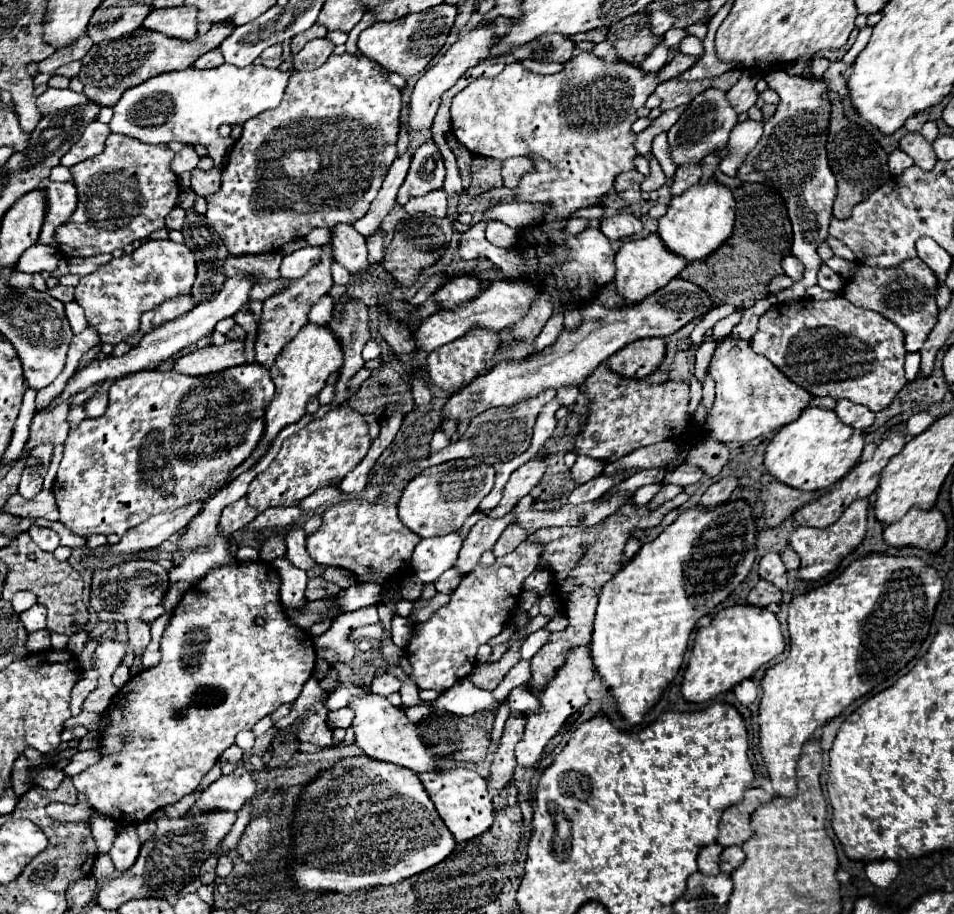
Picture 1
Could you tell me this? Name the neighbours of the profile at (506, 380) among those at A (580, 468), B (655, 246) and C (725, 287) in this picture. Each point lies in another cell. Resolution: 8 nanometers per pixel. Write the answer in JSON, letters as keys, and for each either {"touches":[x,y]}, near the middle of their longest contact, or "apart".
{"A":"apart","B":{"touches":[651,294]},"C":{"touches":[701,287]}}

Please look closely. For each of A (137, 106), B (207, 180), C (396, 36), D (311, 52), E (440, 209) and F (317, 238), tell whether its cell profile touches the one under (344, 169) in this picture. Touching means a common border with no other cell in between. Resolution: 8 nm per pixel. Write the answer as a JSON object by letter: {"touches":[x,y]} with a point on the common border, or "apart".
{"A":{"touches":[272,108]},"B":{"touches":[220,185]},"C":{"touches":[371,58]},"D":{"touches":[315,68]},"E":"apart","F":{"touches":[317,227]}}

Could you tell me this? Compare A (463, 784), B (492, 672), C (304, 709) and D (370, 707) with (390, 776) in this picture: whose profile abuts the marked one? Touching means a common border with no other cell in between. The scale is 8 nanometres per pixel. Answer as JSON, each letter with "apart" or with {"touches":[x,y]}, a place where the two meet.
{"A":{"touches":[436,809]},"B":"apart","C":"apart","D":{"touches":[392,763]}}

